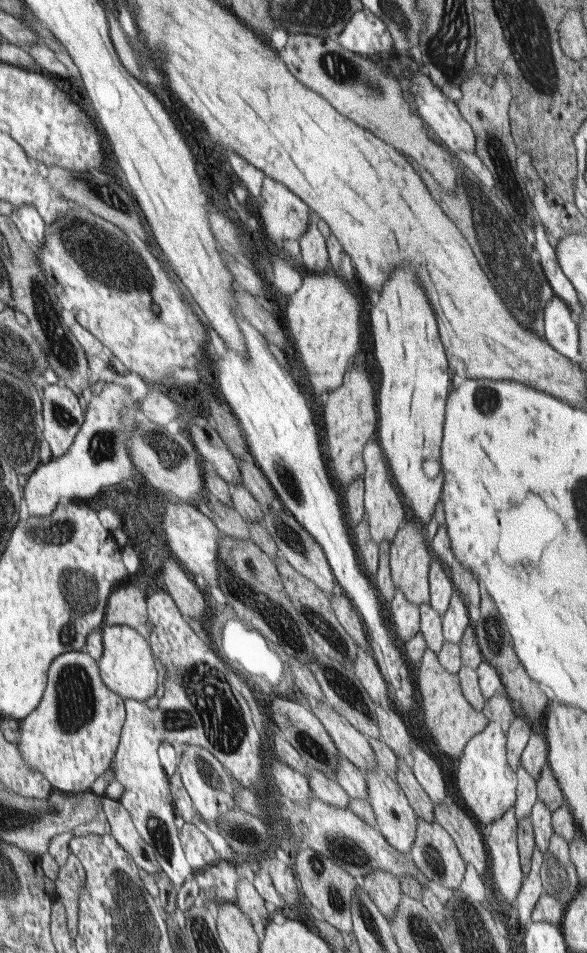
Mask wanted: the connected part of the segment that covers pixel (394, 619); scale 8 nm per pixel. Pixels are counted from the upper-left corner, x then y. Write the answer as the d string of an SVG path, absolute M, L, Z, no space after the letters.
M396 589L387 609L392 614L390 622L397 642L402 645L416 636L420 629L420 607L410 602L404 596L403 590Z

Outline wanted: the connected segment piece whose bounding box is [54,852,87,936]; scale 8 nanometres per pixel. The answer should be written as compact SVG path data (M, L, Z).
M71 852L64 866L60 866L56 879L56 900L64 904L68 912L68 930L72 936L78 934L78 902L81 895L81 886L85 884L87 874L77 856Z

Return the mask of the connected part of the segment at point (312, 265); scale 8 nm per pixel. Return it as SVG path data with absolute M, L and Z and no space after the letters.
M309 208L311 219L308 228L299 238L300 254L304 264L304 272L323 273L330 272L333 266L327 251L327 242L318 229L319 216Z

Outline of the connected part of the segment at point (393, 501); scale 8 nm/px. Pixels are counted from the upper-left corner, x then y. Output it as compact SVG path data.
M376 432L366 441L363 455L365 462L365 474L363 475L365 482L364 518L368 520L370 538L376 544L380 544L384 540L392 542L398 530L405 523L406 510L404 510L400 492L398 492L397 484L393 479L391 468L379 443L379 438L376 436Z

